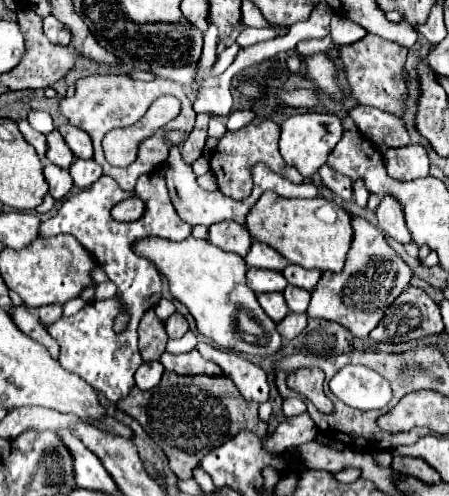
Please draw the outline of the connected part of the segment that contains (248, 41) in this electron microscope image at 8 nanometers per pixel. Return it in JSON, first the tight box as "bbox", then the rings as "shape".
{"bbox":[236,29,276,47],"shape":[[[244,29],[238,35],[236,43],[240,47],[250,47],[254,43],[260,43],[260,41],[266,41],[266,39],[274,39],[274,37],[276,37],[276,31],[272,31],[272,29]]]}

